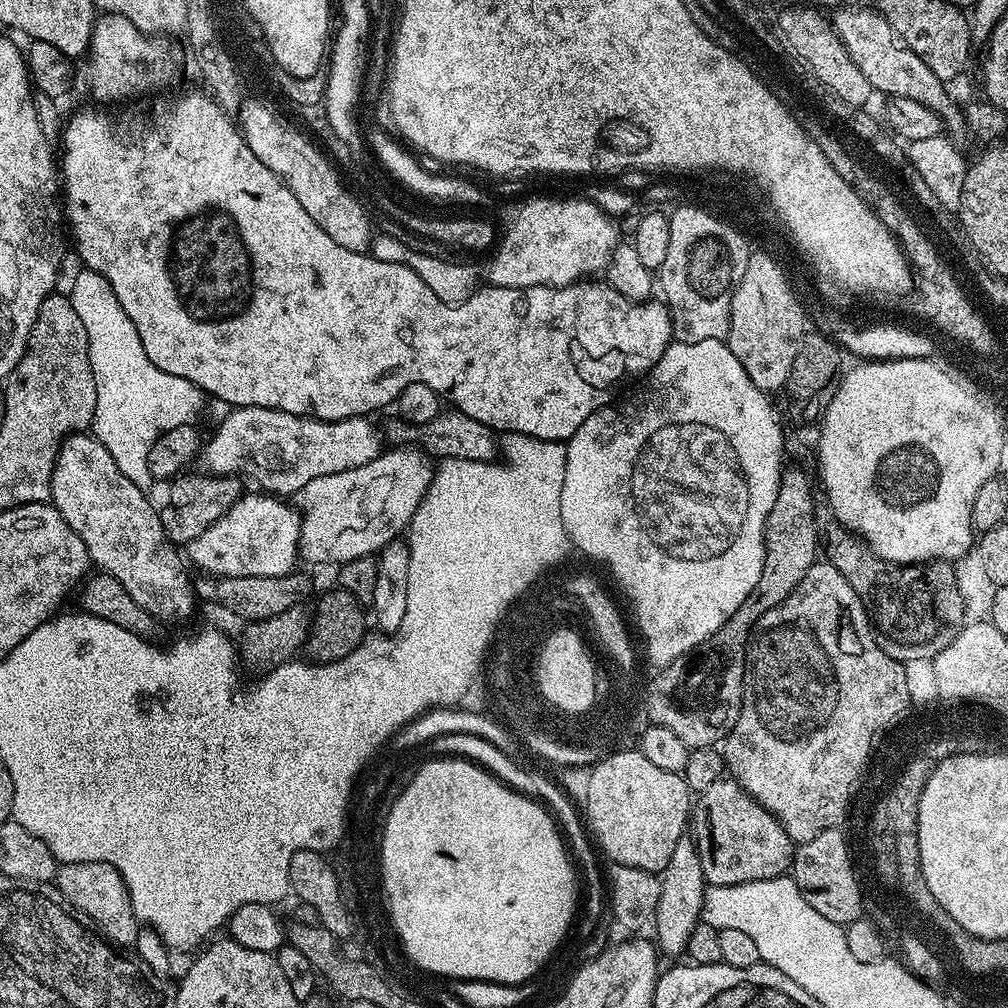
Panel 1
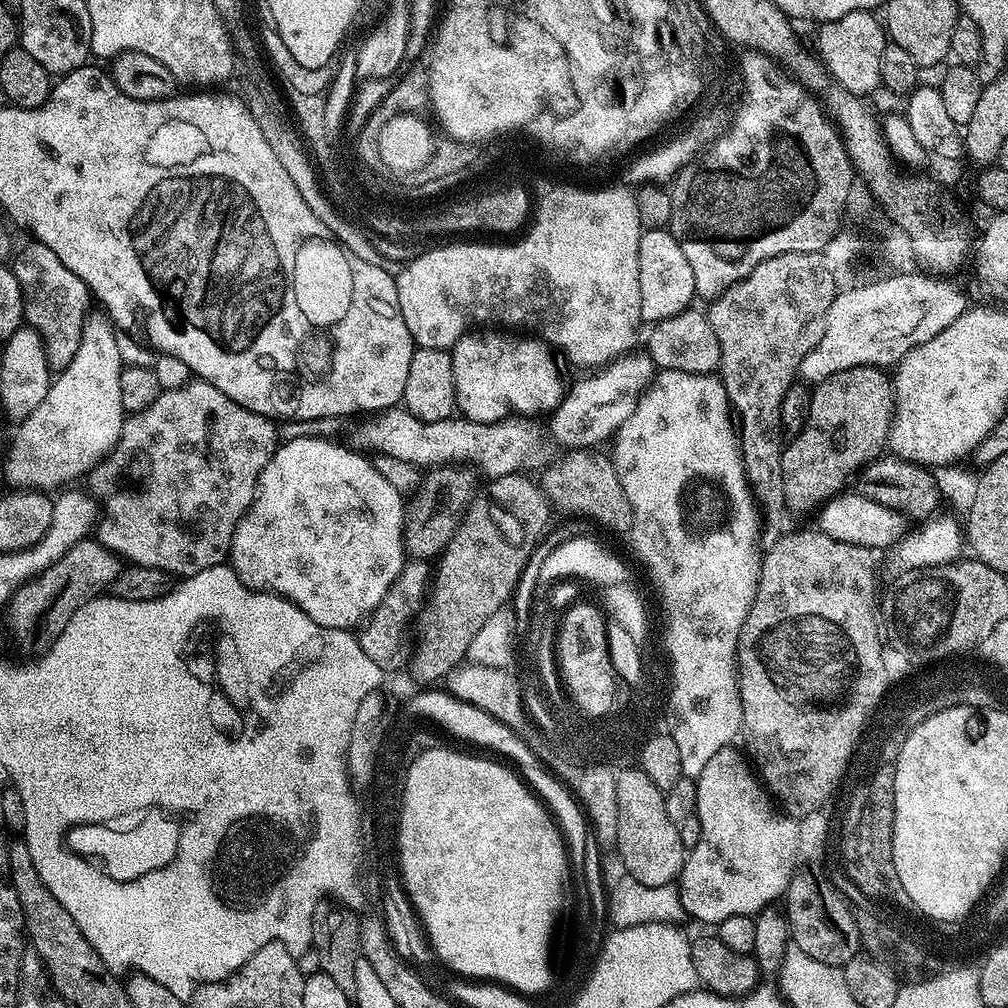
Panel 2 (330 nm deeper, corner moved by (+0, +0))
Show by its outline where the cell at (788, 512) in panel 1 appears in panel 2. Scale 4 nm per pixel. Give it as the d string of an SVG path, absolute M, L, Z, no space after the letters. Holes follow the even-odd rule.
M858 366L830 374L811 389L808 402L808 421L797 436L784 445L782 454L782 486L786 502L793 513L819 509L826 500L845 491L848 479L859 473L864 465L877 459L888 444L888 431L892 428L892 414L896 410L894 380L885 369Z

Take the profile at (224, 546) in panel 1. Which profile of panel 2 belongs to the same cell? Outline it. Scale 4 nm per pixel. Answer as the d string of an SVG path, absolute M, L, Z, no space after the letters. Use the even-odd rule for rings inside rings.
M296 436L293 440L286 441L285 444L283 441L273 452L268 465L262 470L256 487L256 497L246 510L246 514L238 522L232 539L230 566L246 587L251 588L253 592L272 592L284 600L289 600L291 604L301 608L310 619L318 622L318 626L323 628L355 629L361 621L371 616L374 609L386 598L390 586L399 578L406 563L404 550L406 507L404 508L403 500L405 497L400 490L395 489L386 482L385 478L382 478L382 475L378 474L367 455L361 454L355 447L352 448L343 448L342 445L335 444L332 440L323 440L320 436Z

